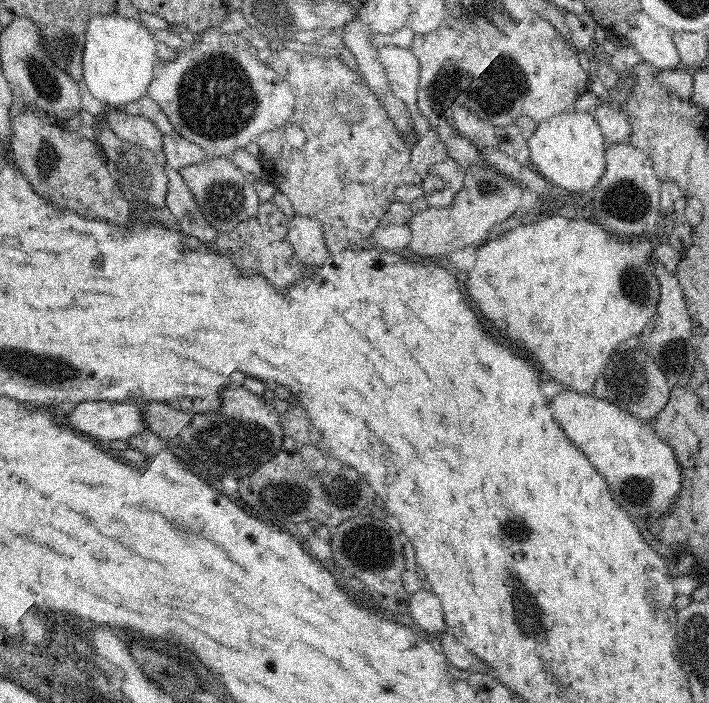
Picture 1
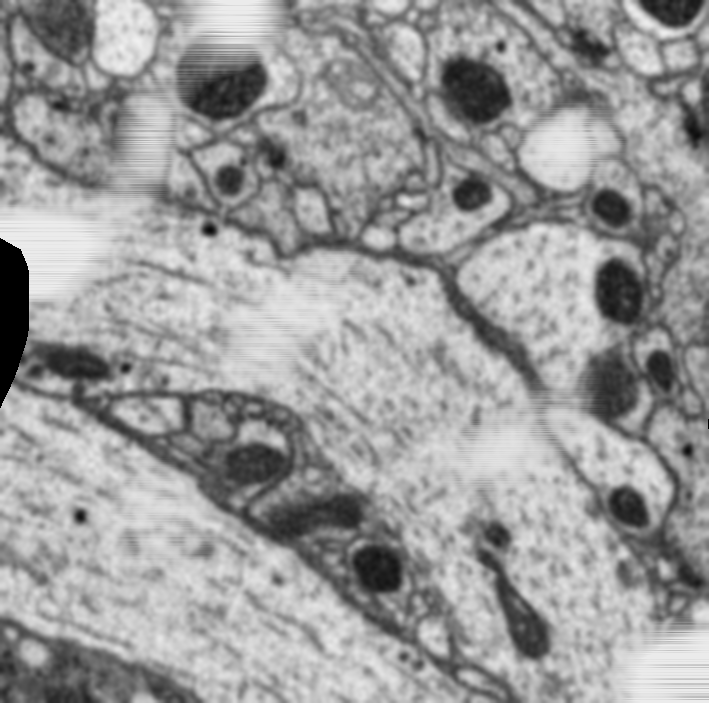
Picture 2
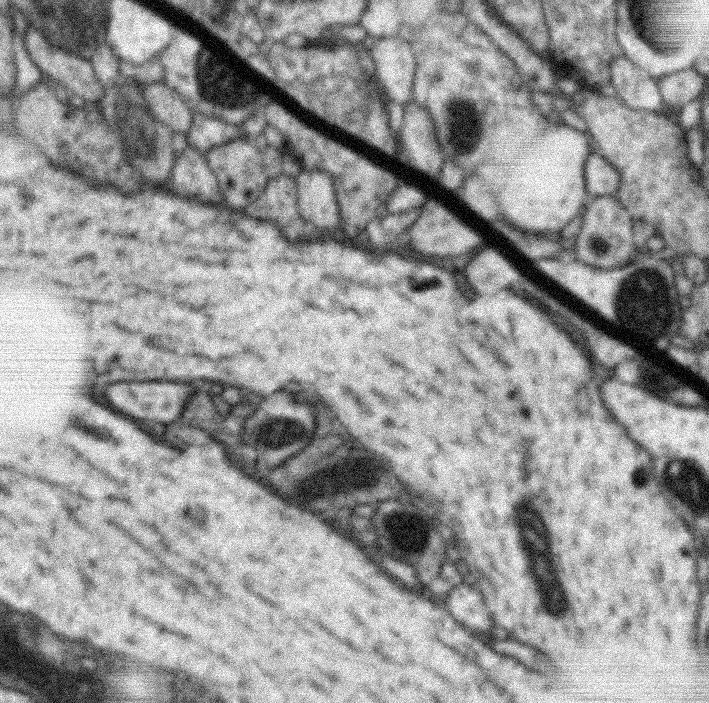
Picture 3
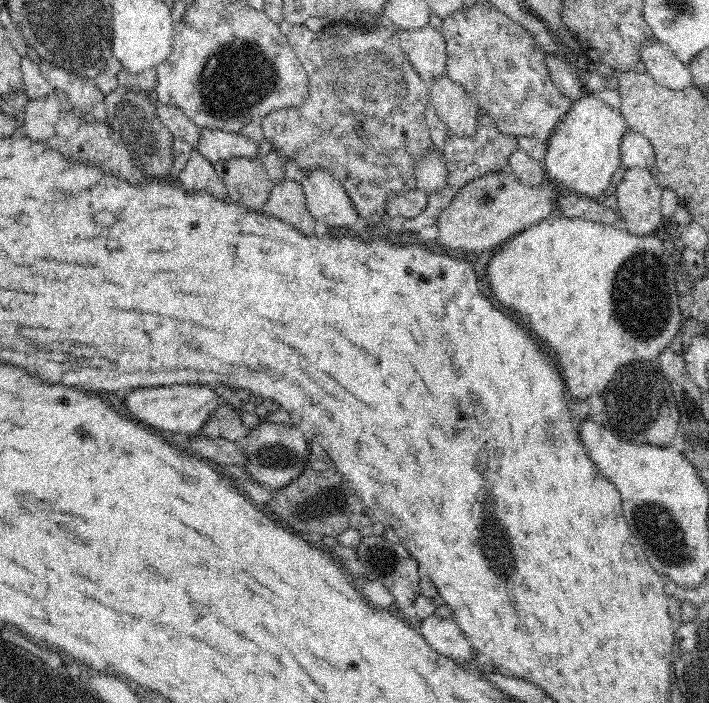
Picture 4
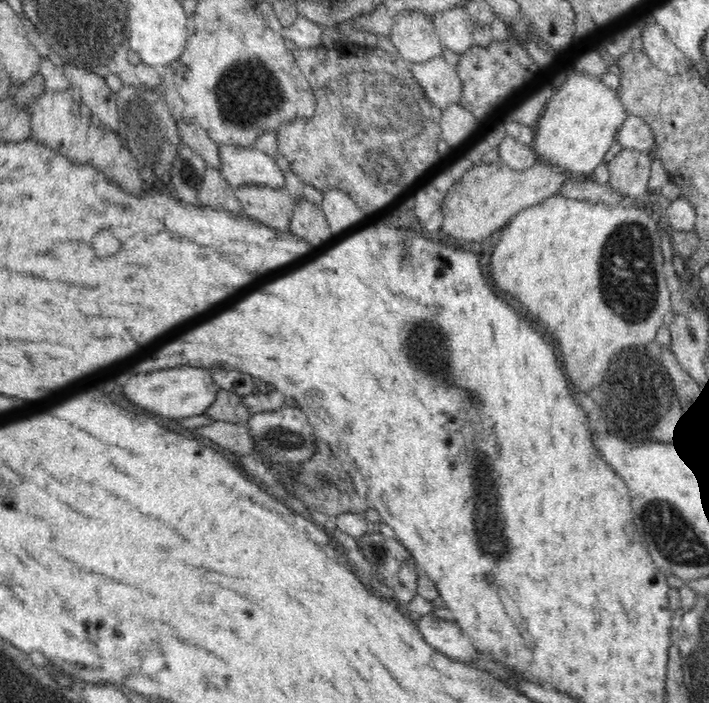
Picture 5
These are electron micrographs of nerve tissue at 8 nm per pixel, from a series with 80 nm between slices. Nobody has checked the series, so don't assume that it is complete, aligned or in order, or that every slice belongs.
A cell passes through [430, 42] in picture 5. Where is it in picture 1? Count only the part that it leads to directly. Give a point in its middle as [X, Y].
[387, 7]

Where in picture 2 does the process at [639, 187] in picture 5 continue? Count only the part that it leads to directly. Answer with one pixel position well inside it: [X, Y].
[616, 206]

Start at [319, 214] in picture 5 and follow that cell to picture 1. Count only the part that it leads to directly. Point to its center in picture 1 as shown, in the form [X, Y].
[260, 246]

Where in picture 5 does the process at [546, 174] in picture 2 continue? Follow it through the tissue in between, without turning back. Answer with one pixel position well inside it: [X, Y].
[579, 127]

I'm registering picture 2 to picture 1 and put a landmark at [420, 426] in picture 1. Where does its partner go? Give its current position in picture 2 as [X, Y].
[399, 433]

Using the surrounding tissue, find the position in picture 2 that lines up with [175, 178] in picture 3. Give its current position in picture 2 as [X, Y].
[169, 175]

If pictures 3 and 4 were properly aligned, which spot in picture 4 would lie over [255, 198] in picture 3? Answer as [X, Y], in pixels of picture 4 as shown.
[260, 205]

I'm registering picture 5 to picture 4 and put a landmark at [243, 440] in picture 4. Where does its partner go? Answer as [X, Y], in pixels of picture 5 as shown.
[234, 422]

